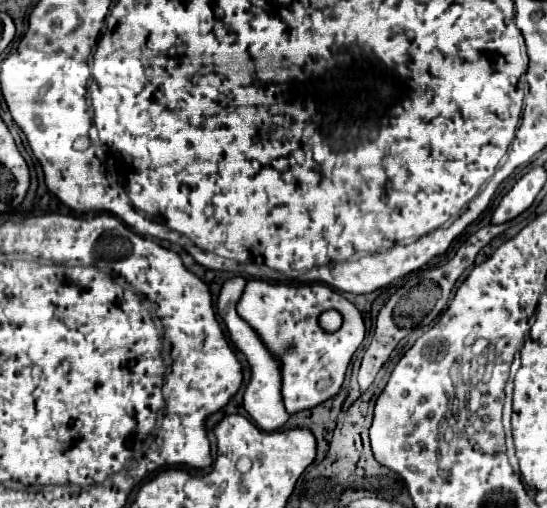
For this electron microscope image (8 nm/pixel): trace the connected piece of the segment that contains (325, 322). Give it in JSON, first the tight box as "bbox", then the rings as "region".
{"bbox":[320,310,342,332],"region":[[[326,310],[320,314],[320,328],[326,332],[334,332],[342,326],[342,314],[338,310]]]}

